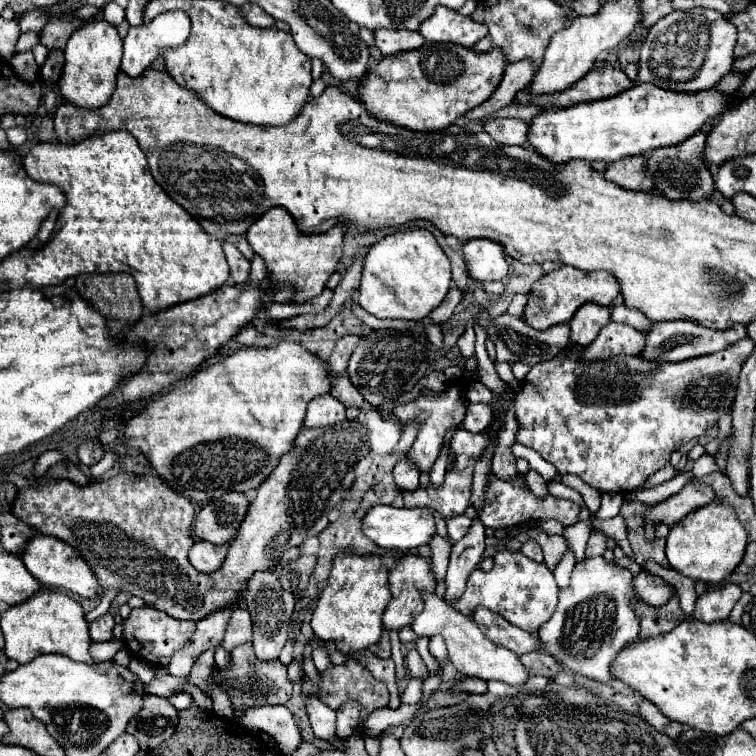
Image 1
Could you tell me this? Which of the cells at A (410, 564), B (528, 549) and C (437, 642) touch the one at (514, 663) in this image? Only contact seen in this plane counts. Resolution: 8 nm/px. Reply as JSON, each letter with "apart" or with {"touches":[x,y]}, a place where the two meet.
{"A":{"touches":[422,607]},"B":"apart","C":{"touches":[444,642]}}

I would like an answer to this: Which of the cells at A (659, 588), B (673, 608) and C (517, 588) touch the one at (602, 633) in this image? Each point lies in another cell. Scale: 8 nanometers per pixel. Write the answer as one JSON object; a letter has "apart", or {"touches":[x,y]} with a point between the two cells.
{"A":{"touches":[633,586]},"B":{"touches":[636,616]},"C":{"touches":[552,613]}}

